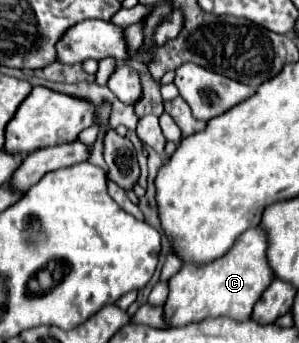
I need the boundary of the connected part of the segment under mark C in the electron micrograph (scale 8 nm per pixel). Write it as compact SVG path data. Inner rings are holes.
M257 226L247 230L223 258L217 258L203 266L183 264L183 268L169 280L169 296L165 302L165 318L169 320L169 324L185 326L191 322L203 322L209 316L227 316L237 322L251 318L255 302L275 278L265 256L269 246L265 242L265 230Z

